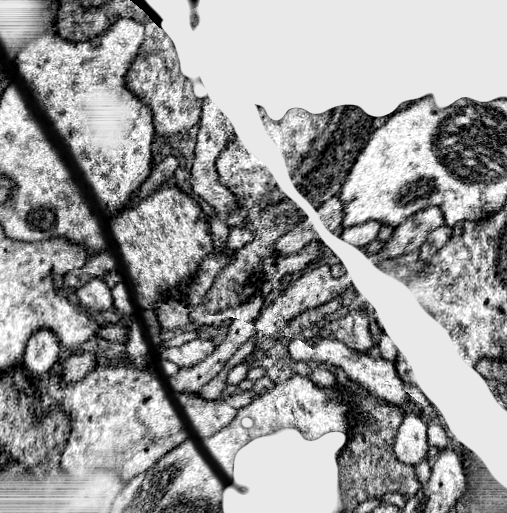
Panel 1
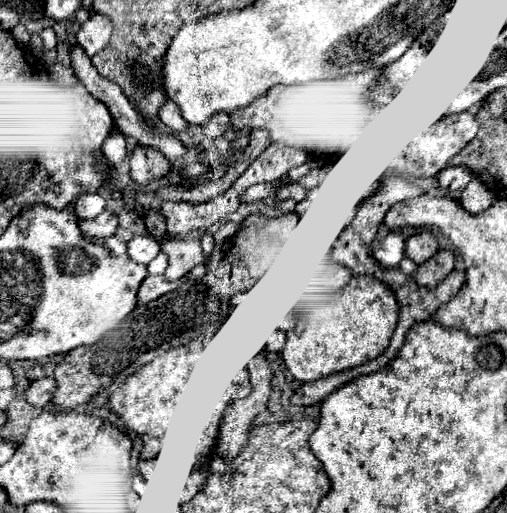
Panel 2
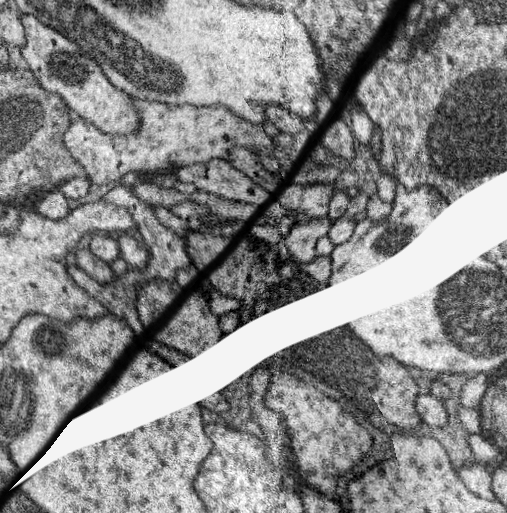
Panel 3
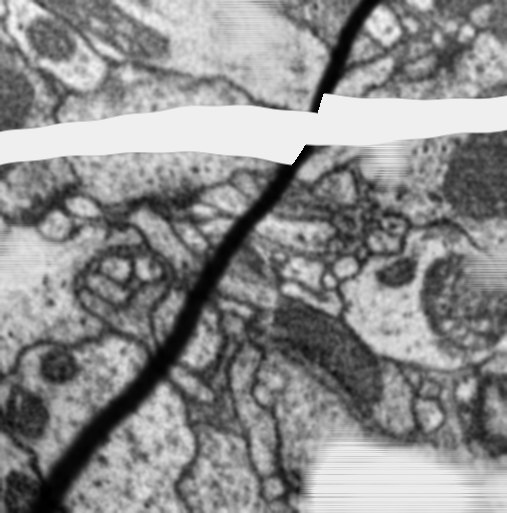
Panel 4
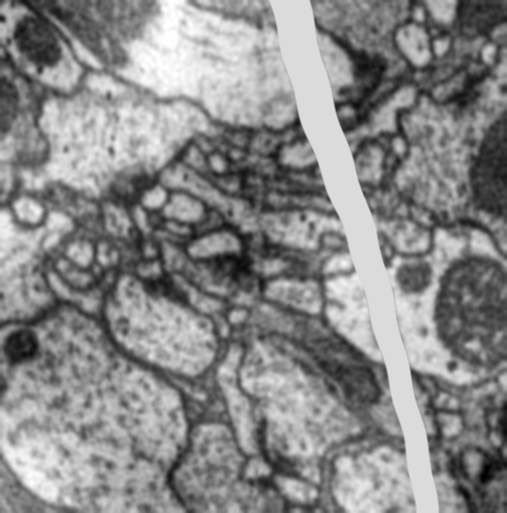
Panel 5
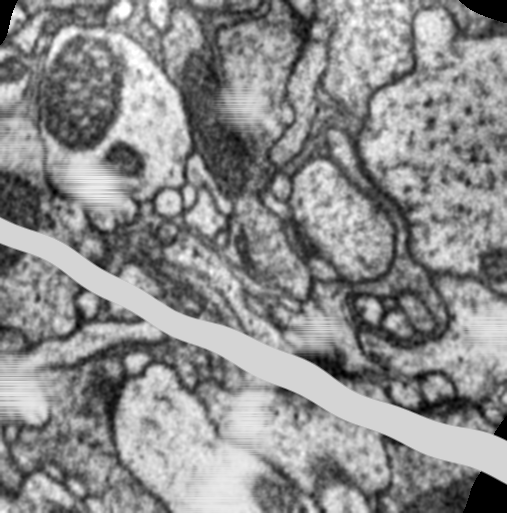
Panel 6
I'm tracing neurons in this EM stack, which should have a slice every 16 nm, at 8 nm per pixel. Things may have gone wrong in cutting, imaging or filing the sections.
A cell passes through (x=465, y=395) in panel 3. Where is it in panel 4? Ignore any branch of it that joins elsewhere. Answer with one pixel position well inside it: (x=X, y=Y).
(x=466, y=392)

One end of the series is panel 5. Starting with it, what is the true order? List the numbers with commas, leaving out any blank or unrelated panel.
5, 1, 4, 6, 2, 3

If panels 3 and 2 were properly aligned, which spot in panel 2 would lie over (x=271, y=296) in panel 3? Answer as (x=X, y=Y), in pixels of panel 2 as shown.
(x=205, y=295)

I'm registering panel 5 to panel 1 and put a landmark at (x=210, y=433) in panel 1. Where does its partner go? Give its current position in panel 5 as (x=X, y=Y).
(x=185, y=101)

